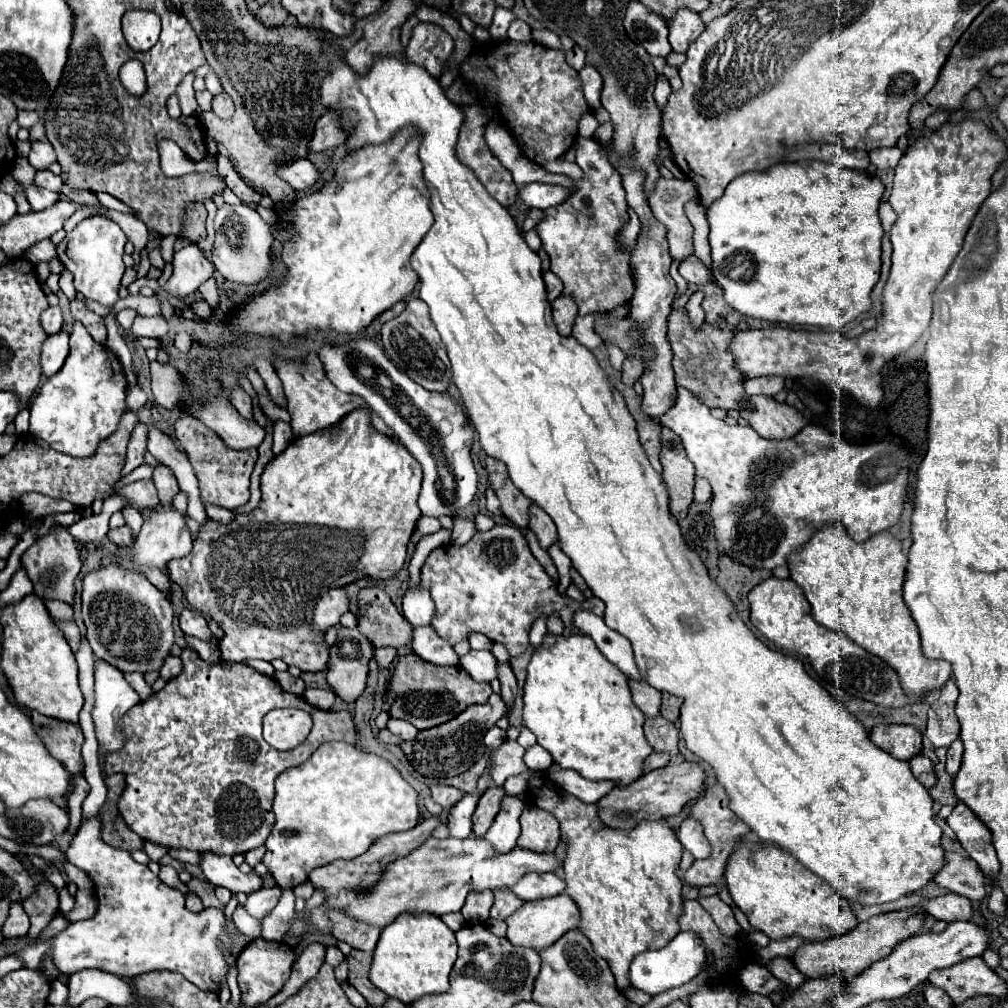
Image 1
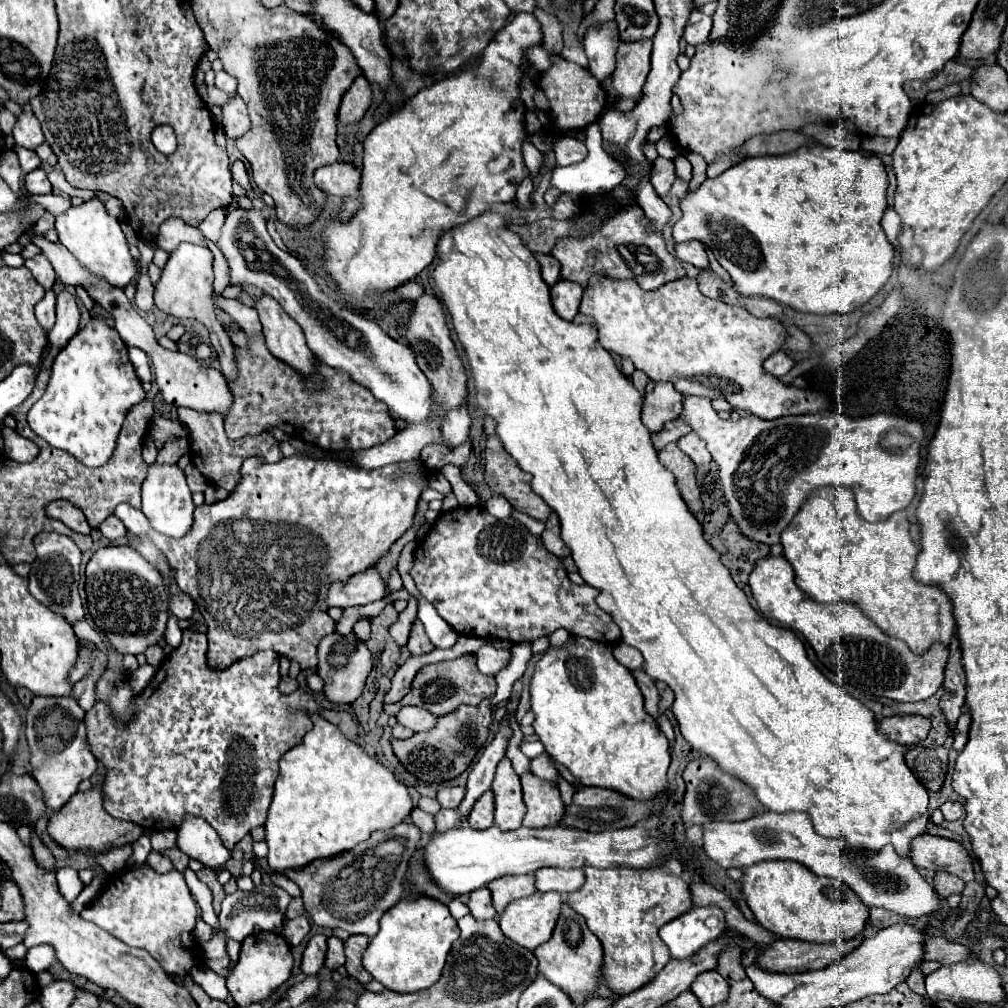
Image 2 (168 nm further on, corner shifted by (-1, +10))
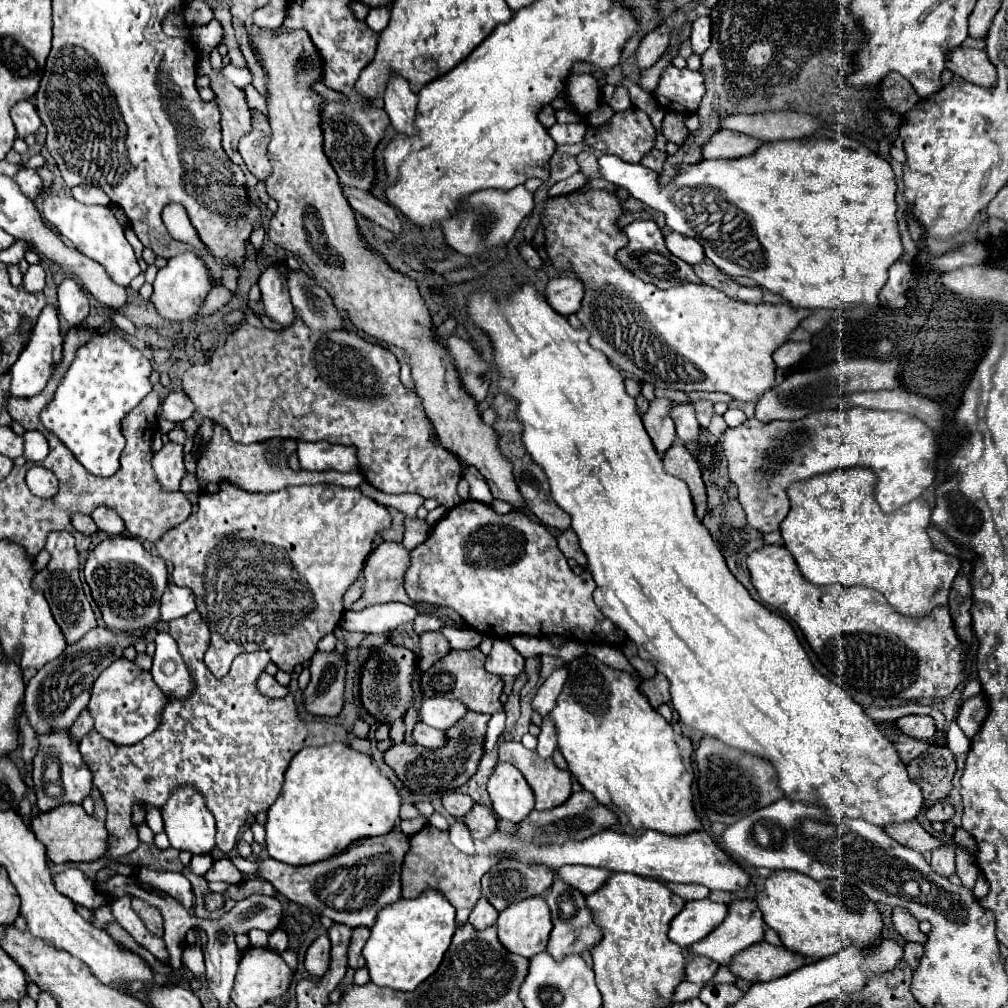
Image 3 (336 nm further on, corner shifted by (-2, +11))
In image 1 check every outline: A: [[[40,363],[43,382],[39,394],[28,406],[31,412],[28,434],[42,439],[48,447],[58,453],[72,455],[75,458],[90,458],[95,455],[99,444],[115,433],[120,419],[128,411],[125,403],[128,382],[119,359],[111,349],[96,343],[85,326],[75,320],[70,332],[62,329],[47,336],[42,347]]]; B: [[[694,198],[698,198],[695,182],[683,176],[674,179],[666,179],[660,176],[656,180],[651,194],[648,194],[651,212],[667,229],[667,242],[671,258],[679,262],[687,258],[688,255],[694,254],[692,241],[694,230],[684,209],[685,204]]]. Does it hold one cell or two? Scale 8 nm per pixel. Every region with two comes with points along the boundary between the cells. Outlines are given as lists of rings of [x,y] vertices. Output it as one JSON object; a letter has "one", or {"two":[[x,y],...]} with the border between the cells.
{"A":{"two":[[70,332],[69,350],[64,363],[53,374],[43,379]]},"B":"one"}

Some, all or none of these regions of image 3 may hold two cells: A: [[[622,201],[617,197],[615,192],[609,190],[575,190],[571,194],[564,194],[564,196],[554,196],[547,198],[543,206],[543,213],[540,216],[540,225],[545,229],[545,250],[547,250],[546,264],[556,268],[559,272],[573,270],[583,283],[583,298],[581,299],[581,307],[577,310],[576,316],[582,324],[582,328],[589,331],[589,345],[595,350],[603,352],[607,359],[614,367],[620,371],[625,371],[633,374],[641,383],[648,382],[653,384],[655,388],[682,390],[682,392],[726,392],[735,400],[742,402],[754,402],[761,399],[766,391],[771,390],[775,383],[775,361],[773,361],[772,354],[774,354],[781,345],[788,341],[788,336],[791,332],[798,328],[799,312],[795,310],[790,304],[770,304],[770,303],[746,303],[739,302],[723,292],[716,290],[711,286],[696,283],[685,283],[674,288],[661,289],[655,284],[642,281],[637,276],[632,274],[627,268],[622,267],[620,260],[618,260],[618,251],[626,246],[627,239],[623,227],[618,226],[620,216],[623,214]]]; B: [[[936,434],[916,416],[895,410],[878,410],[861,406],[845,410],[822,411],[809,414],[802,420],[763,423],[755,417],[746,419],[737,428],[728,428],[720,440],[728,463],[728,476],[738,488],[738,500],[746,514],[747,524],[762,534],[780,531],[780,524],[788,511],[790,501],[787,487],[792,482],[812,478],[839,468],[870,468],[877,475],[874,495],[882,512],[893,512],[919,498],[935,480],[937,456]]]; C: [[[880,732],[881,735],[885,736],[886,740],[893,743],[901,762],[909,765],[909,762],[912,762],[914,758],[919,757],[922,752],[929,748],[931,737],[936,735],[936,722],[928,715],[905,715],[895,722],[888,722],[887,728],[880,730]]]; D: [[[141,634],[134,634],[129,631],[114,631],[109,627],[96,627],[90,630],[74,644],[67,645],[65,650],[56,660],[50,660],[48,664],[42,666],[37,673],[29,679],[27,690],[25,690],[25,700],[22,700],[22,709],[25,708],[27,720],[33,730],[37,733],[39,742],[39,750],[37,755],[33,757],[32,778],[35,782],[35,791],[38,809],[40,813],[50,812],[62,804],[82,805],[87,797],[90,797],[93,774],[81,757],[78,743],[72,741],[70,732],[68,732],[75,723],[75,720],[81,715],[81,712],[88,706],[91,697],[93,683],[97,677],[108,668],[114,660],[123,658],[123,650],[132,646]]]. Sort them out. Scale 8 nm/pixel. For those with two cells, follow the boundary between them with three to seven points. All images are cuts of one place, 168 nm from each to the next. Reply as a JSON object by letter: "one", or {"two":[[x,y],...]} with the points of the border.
{"A":"one","B":"one","C":{"two":[[895,722],[895,727],[902,733],[928,742]]},"D":{"two":[[67,731],[55,730],[37,735]]}}

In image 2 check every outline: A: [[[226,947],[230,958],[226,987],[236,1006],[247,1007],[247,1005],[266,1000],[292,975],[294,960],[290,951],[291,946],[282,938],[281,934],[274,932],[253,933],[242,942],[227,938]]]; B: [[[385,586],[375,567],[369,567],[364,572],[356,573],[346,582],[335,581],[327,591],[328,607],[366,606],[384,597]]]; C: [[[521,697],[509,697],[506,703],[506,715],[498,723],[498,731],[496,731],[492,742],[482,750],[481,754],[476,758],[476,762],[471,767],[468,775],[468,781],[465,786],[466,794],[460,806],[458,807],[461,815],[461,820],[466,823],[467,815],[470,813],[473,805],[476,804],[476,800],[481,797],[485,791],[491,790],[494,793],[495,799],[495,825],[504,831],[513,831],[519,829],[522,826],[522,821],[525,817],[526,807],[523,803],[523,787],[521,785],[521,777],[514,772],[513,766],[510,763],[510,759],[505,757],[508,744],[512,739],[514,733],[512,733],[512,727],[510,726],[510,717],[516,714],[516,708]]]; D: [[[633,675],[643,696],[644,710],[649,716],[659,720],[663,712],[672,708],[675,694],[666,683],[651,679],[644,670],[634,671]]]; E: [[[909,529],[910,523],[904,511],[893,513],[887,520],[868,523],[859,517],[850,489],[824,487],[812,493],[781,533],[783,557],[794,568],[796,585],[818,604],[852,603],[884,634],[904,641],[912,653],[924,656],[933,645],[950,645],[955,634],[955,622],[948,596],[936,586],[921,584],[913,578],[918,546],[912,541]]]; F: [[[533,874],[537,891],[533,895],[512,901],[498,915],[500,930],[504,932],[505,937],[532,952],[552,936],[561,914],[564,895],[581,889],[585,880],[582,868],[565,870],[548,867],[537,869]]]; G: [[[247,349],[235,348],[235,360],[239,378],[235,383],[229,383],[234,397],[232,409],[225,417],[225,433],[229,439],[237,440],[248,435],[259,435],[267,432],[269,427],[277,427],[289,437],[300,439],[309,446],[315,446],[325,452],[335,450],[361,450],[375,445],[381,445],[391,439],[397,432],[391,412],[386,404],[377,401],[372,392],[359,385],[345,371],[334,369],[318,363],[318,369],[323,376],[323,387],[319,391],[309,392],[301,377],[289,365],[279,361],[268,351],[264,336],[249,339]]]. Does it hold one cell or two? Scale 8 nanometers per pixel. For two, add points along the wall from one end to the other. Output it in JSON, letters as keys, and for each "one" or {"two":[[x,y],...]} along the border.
{"A":{"two":[[241,942],[237,961],[231,973],[227,976]]},"B":"one","C":{"two":[[504,755],[497,763],[490,785],[491,789]]},"D":{"two":[[655,680],[654,686],[659,696],[658,707],[662,712]]},"E":"one","F":{"two":[[537,890],[553,890],[564,894]]},"G":"one"}

